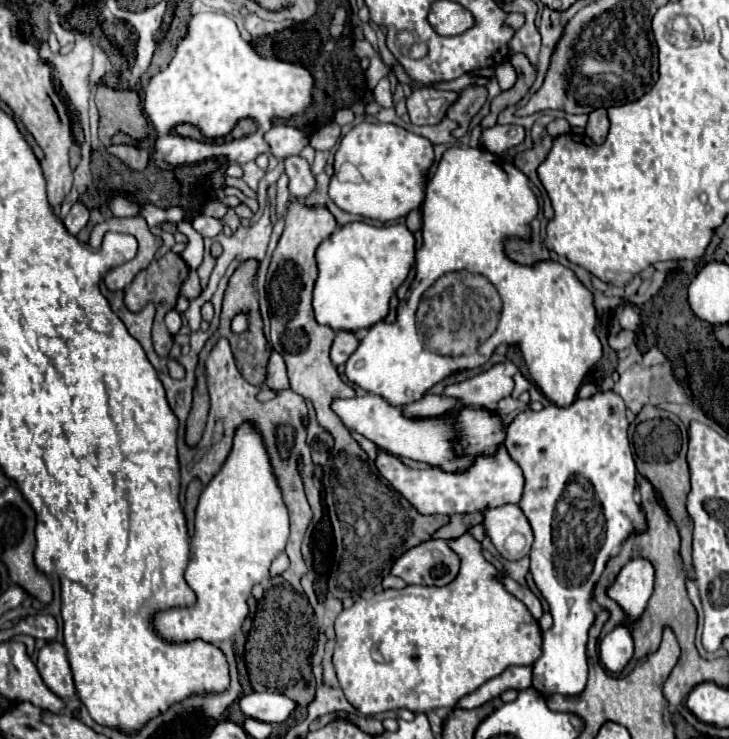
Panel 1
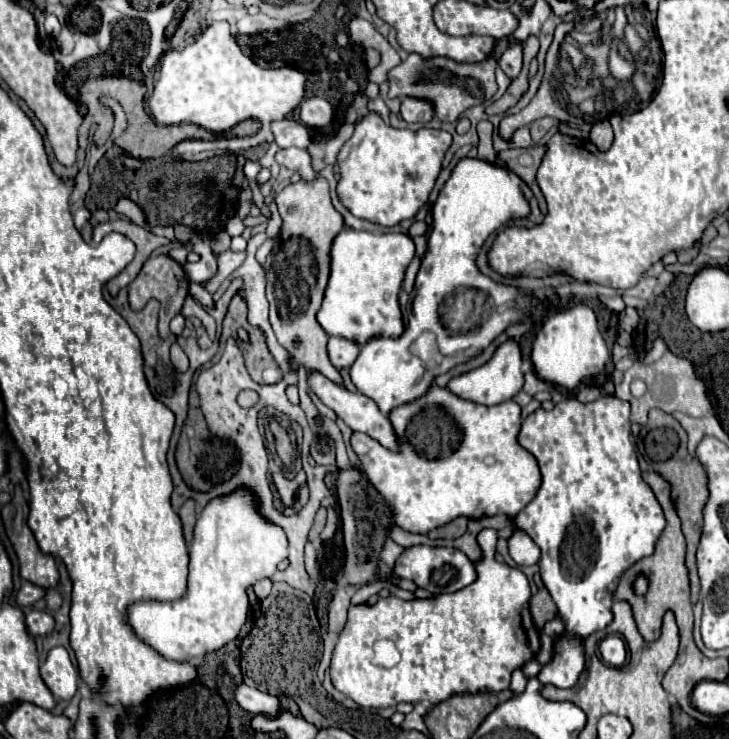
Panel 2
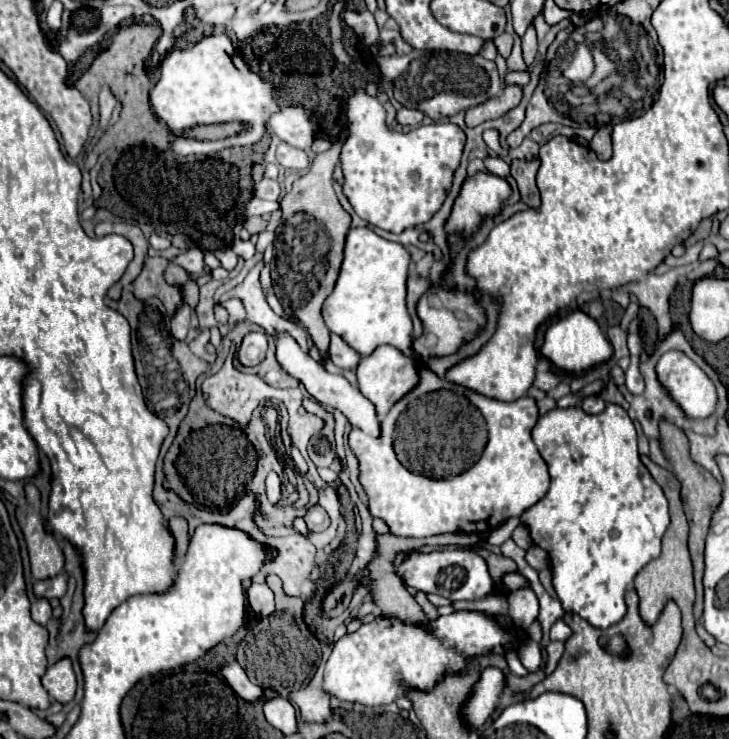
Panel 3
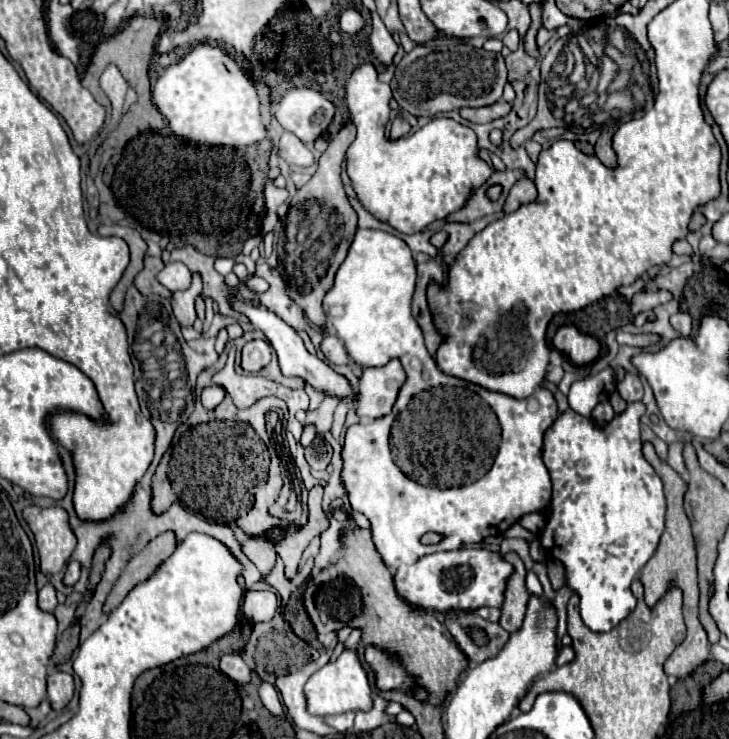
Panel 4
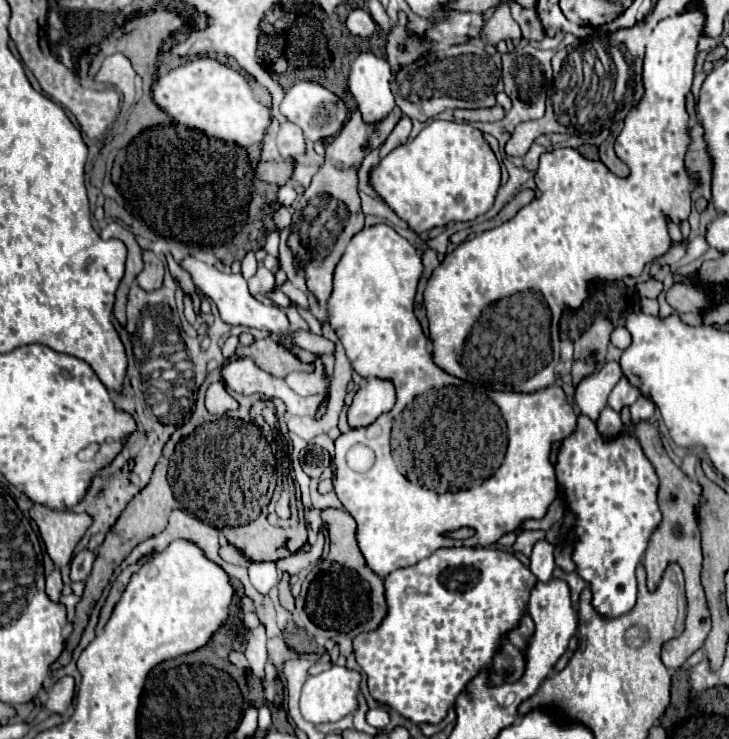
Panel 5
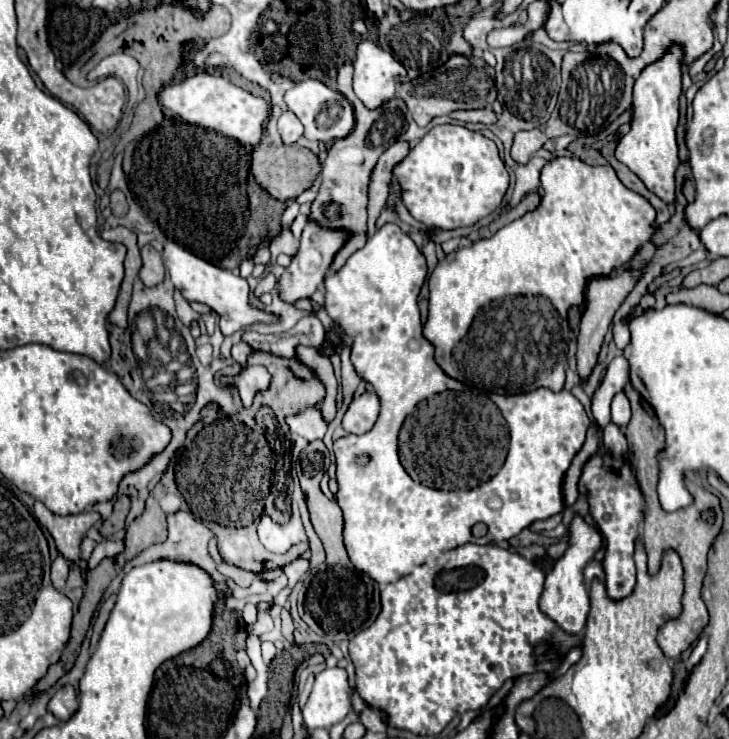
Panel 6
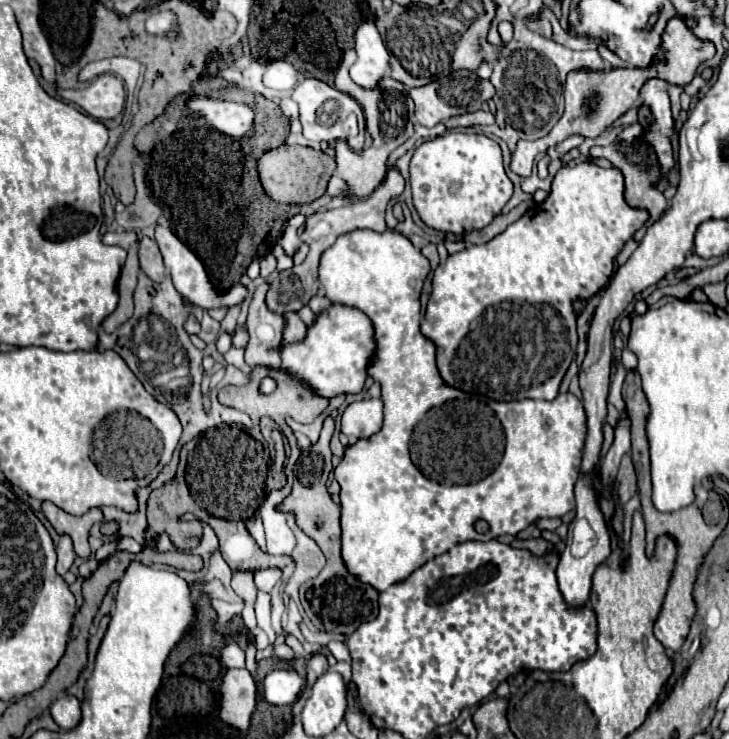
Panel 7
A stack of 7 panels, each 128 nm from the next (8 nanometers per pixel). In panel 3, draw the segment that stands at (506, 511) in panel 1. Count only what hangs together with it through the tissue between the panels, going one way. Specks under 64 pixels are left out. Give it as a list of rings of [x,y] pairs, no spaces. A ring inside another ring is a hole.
[[[530,546],[526,550],[526,562],[534,568],[534,570],[542,570],[548,566],[548,552],[544,548],[538,546]]]

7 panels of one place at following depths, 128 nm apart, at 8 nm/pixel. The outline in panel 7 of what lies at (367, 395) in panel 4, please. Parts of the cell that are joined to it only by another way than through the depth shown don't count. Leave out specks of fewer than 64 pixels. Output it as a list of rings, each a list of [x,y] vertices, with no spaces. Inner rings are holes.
[[[364,398],[352,402],[342,414],[342,432],[348,438],[370,438],[382,428],[382,400]]]

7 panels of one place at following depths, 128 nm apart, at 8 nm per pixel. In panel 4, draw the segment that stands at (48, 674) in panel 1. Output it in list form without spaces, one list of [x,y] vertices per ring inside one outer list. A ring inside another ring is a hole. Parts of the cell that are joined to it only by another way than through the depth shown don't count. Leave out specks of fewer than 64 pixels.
[[[54,672],[48,676],[48,700],[54,710],[62,710],[74,694],[74,678],[66,672]]]

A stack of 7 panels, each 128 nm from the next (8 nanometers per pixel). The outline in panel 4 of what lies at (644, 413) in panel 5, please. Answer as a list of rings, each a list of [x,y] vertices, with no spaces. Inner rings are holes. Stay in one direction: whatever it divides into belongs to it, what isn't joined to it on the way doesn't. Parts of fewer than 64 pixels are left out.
[[[634,402],[628,404],[622,414],[616,414],[610,422],[606,422],[606,426],[596,426],[590,418],[580,416],[574,410],[566,410],[544,432],[542,458],[552,478],[552,500],[544,512],[546,522],[538,538],[542,546],[550,546],[552,556],[564,564],[566,586],[580,598],[580,616],[596,632],[612,630],[634,610],[636,598],[630,592],[630,584],[656,552],[664,532],[666,500],[662,480],[642,456],[642,414],[644,406]]]

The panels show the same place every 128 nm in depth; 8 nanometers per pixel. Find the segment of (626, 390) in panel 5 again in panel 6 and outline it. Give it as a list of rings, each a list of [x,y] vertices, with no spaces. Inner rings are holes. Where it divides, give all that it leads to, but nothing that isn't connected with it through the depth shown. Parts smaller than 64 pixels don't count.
[[[618,392],[612,398],[612,422],[618,424],[620,428],[624,428],[630,420],[630,400],[626,396],[626,392]]]

